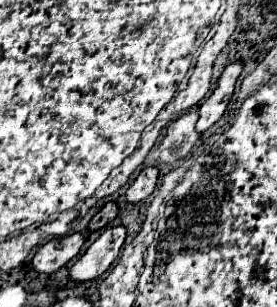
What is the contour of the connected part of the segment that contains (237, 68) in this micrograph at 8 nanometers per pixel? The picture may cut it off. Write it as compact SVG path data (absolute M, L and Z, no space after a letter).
M233 62L223 70L217 88L199 108L201 116L197 122L197 132L205 132L209 126L213 126L225 114L227 104L235 92L235 82L237 82L241 70L243 70L243 62Z

